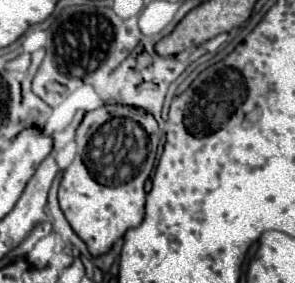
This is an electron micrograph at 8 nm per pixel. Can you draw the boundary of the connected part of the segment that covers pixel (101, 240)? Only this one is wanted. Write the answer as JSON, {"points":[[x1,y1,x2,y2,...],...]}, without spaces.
{"points":[[101,107,89,111,79,125,77,155,63,171,59,205,93,257,109,251,115,239,143,221,145,181,155,165,159,135,153,115,137,107]]}

